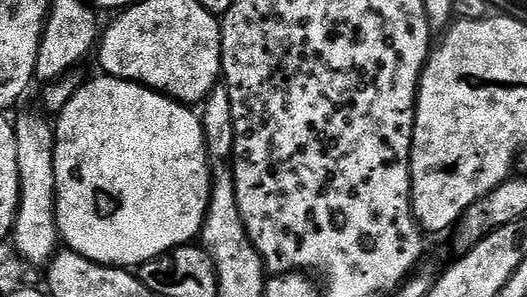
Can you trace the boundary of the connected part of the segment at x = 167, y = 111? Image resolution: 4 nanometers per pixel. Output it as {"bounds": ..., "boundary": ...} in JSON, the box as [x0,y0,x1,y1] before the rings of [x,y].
{"bounds":[55,74,211,269],"boundary":[[[99,74],[96,80],[88,79],[69,98],[69,106],[57,114],[55,129],[55,220],[59,223],[62,243],[68,249],[108,268],[134,269],[158,256],[165,256],[190,245],[191,240],[200,235],[207,221],[207,207],[211,201],[211,160],[207,156],[207,139],[203,133],[203,121],[194,107],[180,104],[170,96],[146,88],[144,84],[134,84],[131,80],[119,80],[116,76]]]}

